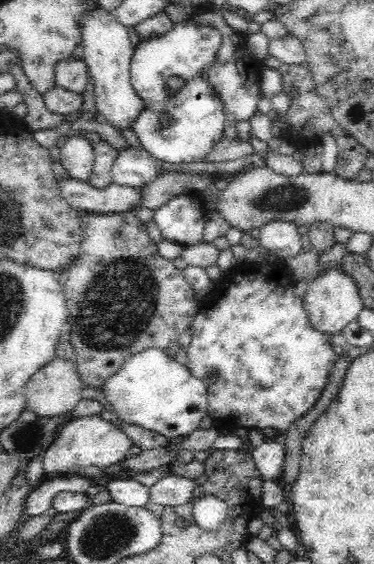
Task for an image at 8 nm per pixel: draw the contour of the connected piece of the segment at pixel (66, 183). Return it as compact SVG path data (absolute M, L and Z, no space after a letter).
M58 178L61 198L68 207L77 209L80 214L97 213L125 213L133 212L136 207L141 207L141 193L143 187L122 187L112 183L110 187L97 189L87 181L77 179Z

